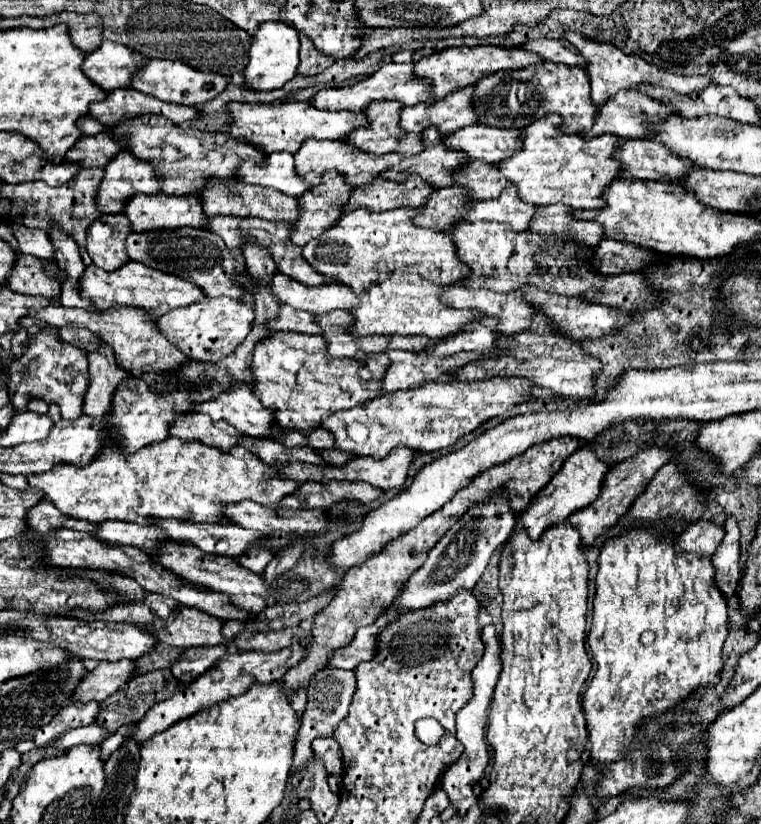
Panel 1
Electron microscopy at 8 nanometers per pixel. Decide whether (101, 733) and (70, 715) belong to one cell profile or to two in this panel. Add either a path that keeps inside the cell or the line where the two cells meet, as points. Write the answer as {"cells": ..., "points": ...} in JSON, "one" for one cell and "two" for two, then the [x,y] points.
{"cells":"two","points":[[48,747],[48,745],[55,738],[60,738],[69,730],[89,726],[89,724],[93,724],[93,722],[96,721]]}

